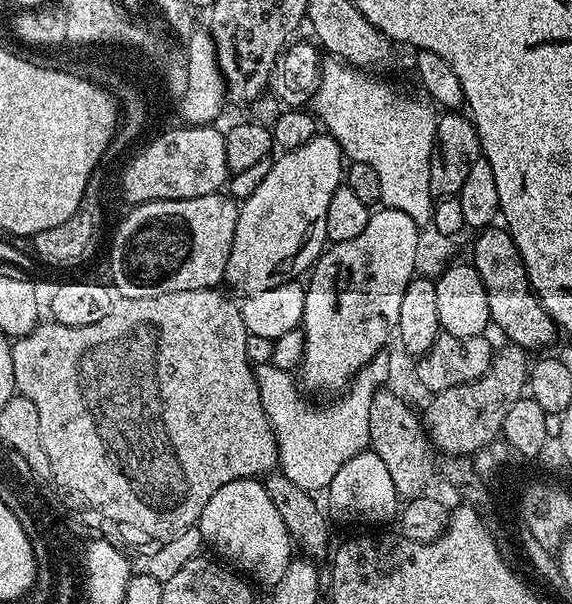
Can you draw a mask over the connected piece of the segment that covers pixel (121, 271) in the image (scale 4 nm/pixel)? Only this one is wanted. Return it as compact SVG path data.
M218 191L201 198L150 200L134 205L130 211L111 236L109 280L111 278L110 283L120 297L153 298L157 294L173 294L177 290L219 288L224 283L225 266L229 262L229 250L233 246L239 217L239 204L230 195Z

